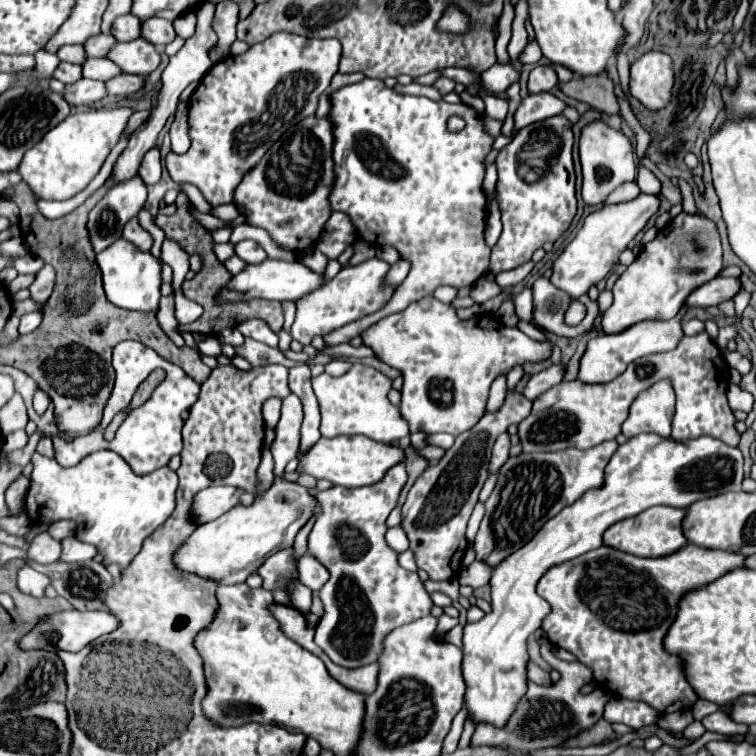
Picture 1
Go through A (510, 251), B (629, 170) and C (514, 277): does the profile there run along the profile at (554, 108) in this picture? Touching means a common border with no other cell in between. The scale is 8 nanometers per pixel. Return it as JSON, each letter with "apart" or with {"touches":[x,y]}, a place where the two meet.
{"A":{"touches":[538,121]},"B":"apart","C":"apart"}

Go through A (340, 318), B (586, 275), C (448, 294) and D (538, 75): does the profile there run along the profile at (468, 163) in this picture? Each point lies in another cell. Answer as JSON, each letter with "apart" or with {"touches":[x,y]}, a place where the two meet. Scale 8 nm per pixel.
{"A":{"touches":[361,317]},"B":"apart","C":{"touches":[445,285]},"D":"apart"}

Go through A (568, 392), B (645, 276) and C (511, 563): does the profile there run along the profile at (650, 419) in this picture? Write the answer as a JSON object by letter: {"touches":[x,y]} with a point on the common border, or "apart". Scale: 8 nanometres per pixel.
{"A":{"touches":[646,390]},"B":"apart","C":{"touches":[648,433]}}

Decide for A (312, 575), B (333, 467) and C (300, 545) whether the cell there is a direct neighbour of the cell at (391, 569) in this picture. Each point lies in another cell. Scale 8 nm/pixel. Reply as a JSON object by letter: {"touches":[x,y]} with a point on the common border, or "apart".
{"A":{"touches":[324,565]},"B":{"touches":[373,483]},"C":{"touches":[310,532]}}

